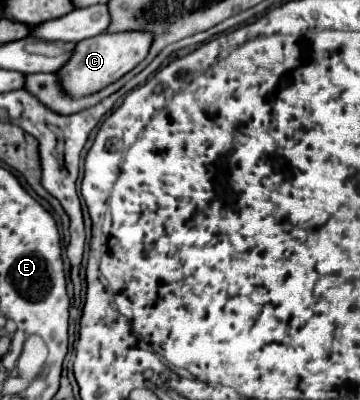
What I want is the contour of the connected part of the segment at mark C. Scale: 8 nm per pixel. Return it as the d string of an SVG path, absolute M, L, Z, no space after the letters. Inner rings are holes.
M104 32L102 36L94 36L78 42L70 62L58 72L64 90L72 98L80 98L92 94L110 82L122 78L134 66L138 66L152 46L152 32Z

